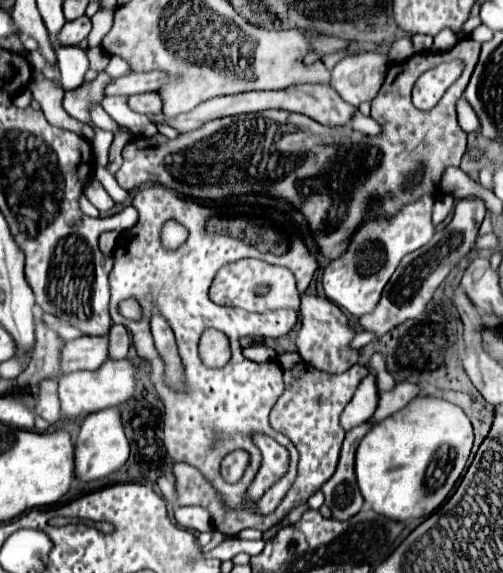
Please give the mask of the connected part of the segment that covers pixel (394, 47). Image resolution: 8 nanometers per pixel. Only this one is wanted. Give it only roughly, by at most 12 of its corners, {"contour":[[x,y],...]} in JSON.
{"contour":[[411,38],[391,44],[387,54],[391,64],[411,58],[415,48]]}

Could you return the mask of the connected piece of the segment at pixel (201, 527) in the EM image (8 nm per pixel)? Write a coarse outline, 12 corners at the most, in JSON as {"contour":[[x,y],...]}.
{"contour":[[179,506],[175,520],[187,530],[211,532],[211,516],[201,506]]}

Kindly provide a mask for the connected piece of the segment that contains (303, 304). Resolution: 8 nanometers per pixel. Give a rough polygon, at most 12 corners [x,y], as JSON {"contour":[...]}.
{"contour":[[301,294],[296,346],[305,362],[345,372],[355,332],[327,298]]}

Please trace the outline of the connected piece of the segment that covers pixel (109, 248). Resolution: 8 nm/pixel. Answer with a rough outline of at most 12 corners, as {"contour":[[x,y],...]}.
{"contour":[[103,232],[99,236],[99,248],[109,256],[117,242],[117,232]]}

